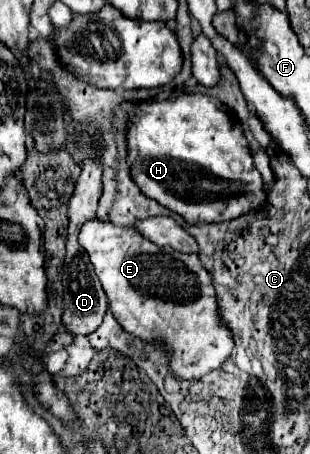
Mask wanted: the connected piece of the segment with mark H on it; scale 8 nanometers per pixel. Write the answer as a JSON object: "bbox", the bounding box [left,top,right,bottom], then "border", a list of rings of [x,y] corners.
{"bbox":[126,94,266,224],"border":[[[182,94],[162,102],[140,102],[130,116],[126,142],[132,178],[140,190],[192,224],[230,222],[232,218],[264,208],[266,190],[262,176],[254,166],[250,144],[242,126],[226,112],[218,98],[206,94]]]}

